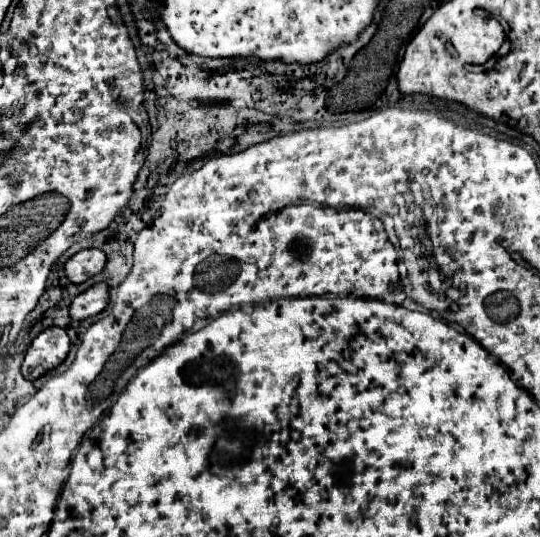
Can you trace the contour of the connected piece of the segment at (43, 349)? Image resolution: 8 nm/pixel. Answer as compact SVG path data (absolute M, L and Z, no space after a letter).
M48 327L44 329L28 347L24 363L22 363L22 375L28 381L36 381L38 377L46 375L54 367L58 367L70 351L70 337L60 327Z

